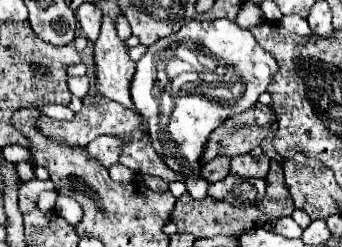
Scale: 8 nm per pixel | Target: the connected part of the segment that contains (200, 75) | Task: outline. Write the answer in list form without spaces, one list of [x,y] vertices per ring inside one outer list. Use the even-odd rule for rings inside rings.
[[[216,19],[216,21],[204,21],[204,23],[190,21],[182,25],[180,31],[152,43],[148,51],[136,63],[136,75],[132,79],[132,89],[130,89],[134,105],[148,119],[152,145],[156,153],[162,157],[162,161],[176,173],[186,171],[184,185],[186,185],[186,191],[194,199],[204,199],[210,187],[210,183],[200,177],[200,171],[202,171],[200,155],[204,153],[208,135],[224,119],[238,115],[240,111],[246,111],[248,107],[254,107],[258,97],[266,91],[266,87],[274,79],[276,71],[278,71],[276,59],[268,51],[264,51],[264,47],[256,43],[254,35],[248,29],[242,29],[234,21],[228,21],[228,19]],[[238,81],[244,83],[244,91],[240,93],[240,97],[232,97],[232,87]]]

